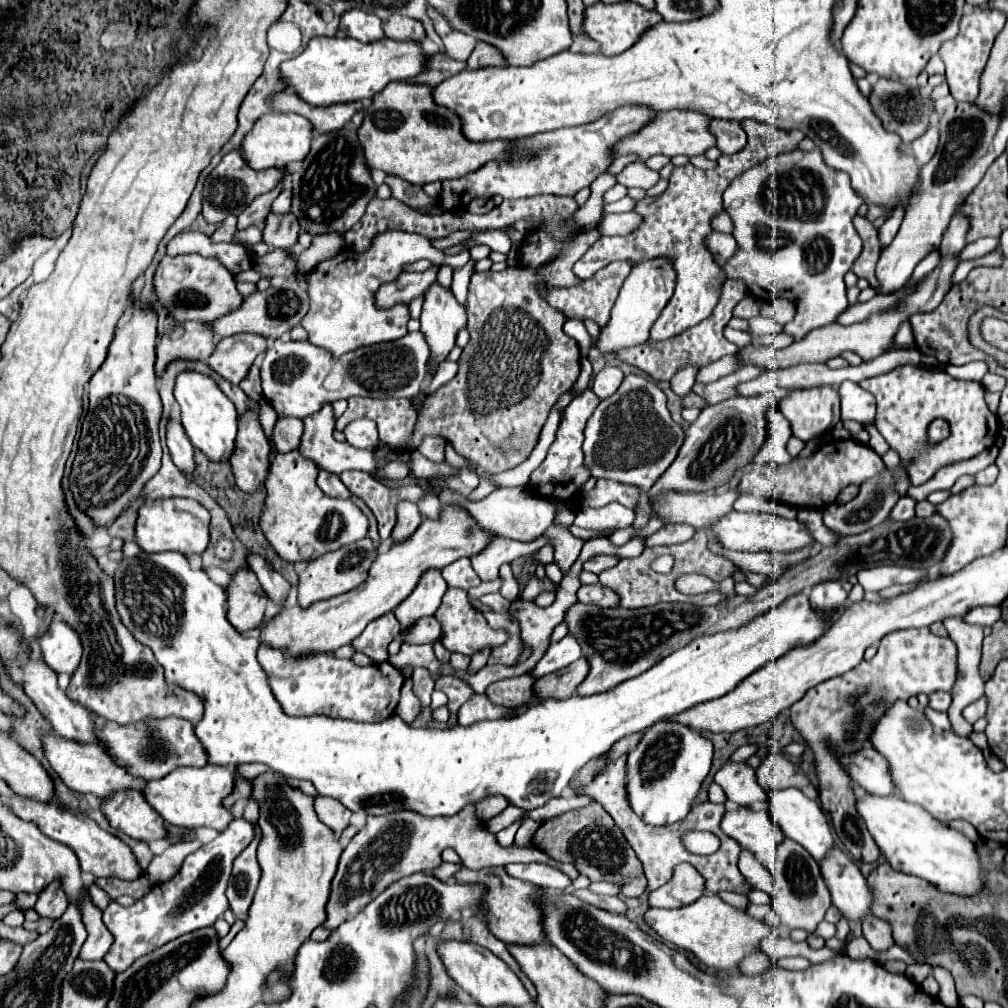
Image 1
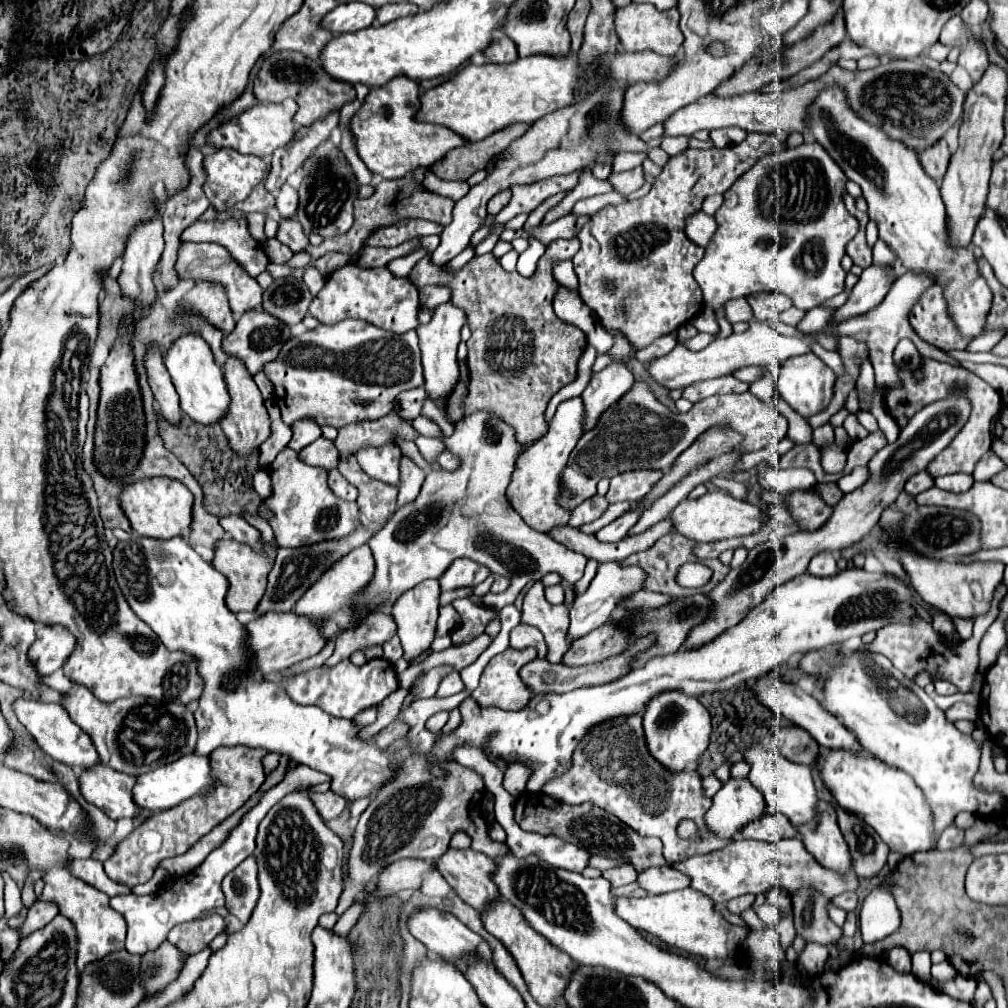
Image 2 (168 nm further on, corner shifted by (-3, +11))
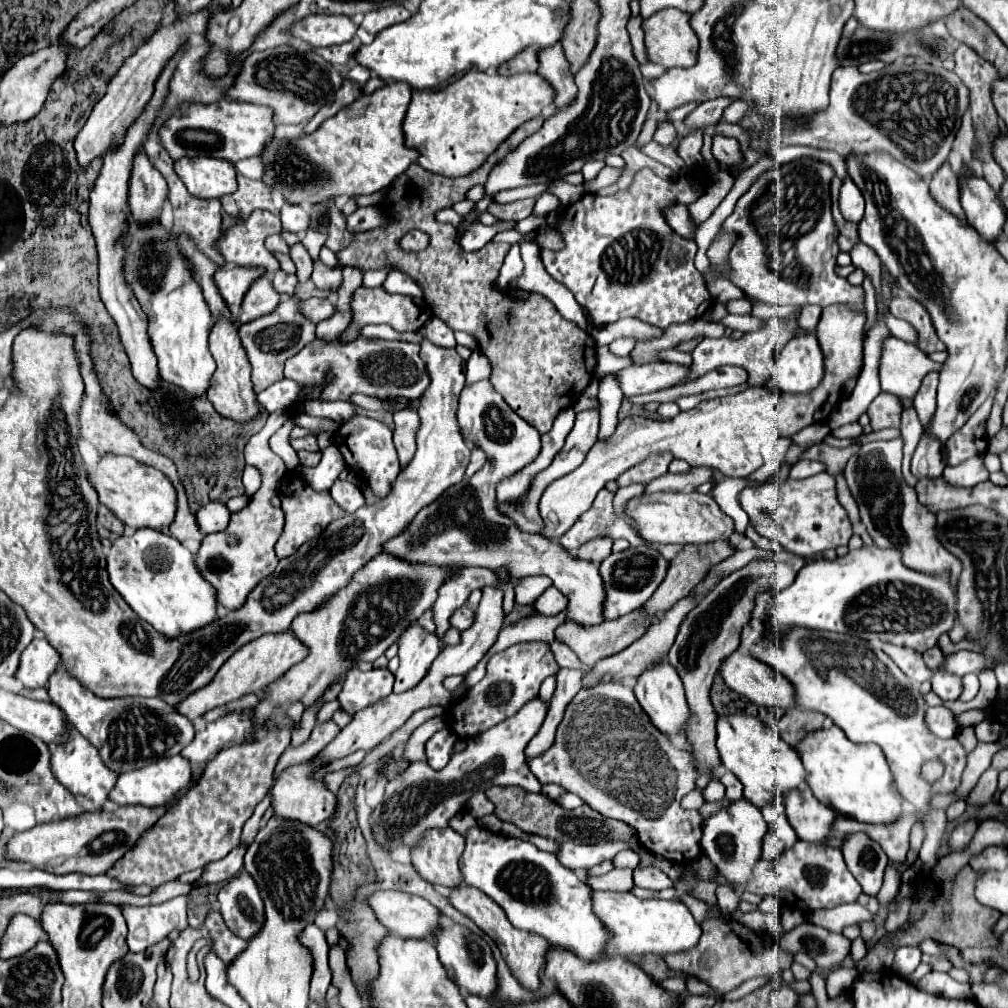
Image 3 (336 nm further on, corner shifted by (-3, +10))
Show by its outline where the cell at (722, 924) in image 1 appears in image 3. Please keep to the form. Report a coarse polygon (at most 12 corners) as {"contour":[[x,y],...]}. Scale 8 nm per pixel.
{"contour":[[596,891],[608,955],[668,955],[698,945],[682,899]]}

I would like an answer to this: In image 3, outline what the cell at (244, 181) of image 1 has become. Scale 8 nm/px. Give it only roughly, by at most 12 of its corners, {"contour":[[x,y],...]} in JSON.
{"contour":[[182,157],[176,173],[202,199],[236,191],[236,167],[216,157]]}

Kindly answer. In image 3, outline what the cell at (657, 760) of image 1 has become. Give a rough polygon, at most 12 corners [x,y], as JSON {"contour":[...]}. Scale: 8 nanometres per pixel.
{"contour":[[670,663],[638,677],[634,693],[666,737],[692,713]]}

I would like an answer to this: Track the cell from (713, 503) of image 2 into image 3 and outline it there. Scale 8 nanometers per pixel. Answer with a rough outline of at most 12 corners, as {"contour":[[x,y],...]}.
{"contour":[[712,495],[634,497],[626,515],[648,543],[728,541]]}

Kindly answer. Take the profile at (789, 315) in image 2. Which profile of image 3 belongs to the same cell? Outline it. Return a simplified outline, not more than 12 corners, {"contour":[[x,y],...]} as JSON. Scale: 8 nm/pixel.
{"contour":[[808,305],[798,315],[798,325],[814,331],[820,307]]}

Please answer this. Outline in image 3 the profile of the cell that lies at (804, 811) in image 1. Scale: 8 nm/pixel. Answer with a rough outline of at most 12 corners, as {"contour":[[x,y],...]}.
{"contour":[[750,715],[722,717],[716,747],[744,797],[770,807],[806,787],[798,753]]}

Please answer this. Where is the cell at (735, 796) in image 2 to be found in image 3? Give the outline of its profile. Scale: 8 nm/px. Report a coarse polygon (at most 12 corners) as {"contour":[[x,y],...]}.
{"contour":[[744,799],[704,821],[702,853],[740,885],[768,825]]}

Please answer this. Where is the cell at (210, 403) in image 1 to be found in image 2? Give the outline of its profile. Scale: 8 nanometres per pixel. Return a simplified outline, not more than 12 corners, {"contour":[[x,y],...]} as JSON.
{"contour":[[182,334],[164,356],[180,408],[200,424],[228,410],[206,340]]}

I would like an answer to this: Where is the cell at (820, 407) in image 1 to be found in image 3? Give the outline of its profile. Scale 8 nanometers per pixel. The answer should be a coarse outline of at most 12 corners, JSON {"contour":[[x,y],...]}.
{"contour":[[814,333],[790,339],[770,365],[778,389],[810,393],[824,379]]}

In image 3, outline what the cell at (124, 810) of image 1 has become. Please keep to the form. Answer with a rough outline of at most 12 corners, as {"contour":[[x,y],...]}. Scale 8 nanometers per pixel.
{"contour":[[74,731],[50,745],[52,771],[72,795],[104,809],[116,773]]}

